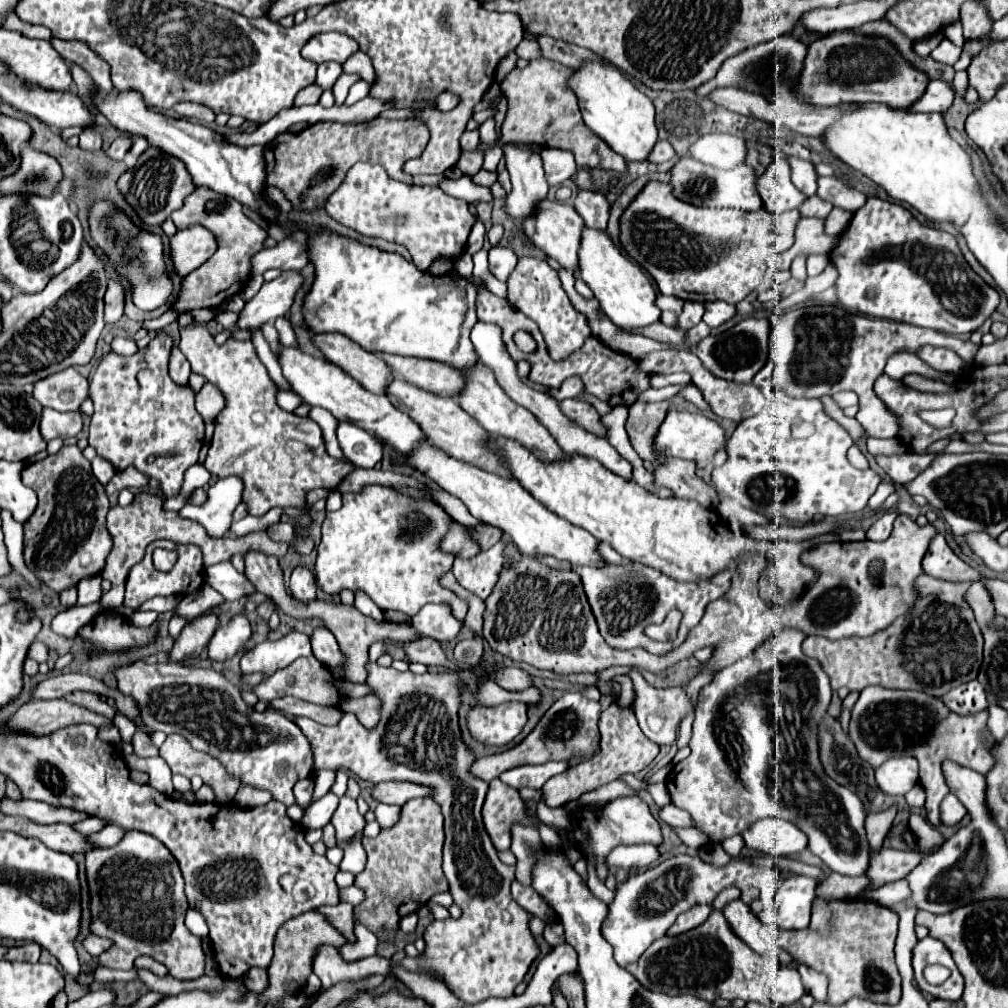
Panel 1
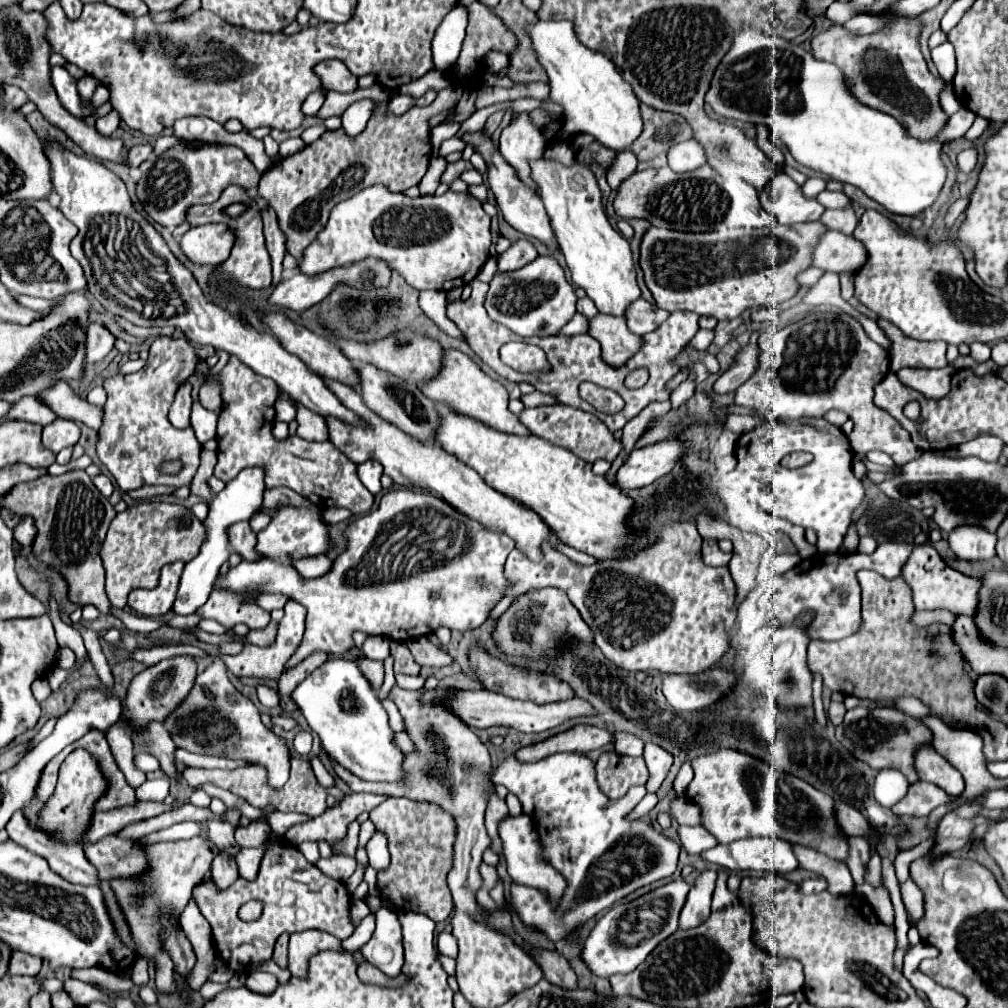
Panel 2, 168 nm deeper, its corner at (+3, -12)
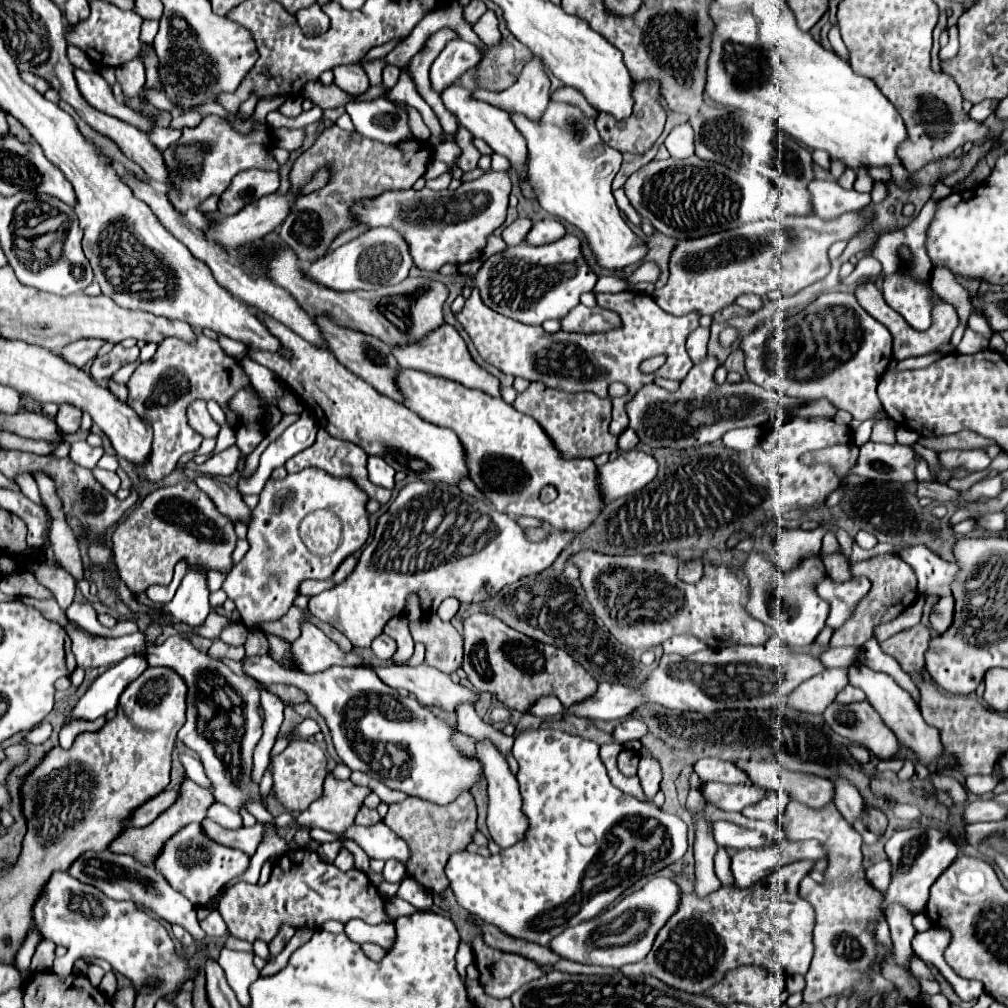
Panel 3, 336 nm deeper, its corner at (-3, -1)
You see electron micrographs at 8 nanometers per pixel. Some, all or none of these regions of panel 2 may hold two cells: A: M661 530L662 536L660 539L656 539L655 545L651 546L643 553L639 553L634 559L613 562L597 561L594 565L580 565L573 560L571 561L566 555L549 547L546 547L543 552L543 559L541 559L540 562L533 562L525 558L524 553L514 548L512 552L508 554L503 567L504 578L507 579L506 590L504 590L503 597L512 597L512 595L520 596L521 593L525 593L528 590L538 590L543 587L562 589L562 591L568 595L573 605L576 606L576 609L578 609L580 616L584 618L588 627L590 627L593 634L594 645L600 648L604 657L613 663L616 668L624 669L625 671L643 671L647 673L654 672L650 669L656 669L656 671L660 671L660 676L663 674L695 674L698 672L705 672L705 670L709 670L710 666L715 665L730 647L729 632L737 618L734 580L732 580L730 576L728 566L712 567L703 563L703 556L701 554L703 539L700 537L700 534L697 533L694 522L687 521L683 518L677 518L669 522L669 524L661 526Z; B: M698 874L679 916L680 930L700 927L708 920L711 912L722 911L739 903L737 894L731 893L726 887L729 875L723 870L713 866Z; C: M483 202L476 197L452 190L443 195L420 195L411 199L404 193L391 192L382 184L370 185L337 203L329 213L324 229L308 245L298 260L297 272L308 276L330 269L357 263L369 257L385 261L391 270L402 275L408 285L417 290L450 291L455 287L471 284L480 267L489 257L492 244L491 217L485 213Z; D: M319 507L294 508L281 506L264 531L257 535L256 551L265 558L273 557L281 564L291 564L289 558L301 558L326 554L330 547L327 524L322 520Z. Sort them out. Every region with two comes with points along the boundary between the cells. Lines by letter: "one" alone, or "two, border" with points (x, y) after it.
A: one
B: two, border (717, 869), (710, 901), (711, 911)
C: one
D: one

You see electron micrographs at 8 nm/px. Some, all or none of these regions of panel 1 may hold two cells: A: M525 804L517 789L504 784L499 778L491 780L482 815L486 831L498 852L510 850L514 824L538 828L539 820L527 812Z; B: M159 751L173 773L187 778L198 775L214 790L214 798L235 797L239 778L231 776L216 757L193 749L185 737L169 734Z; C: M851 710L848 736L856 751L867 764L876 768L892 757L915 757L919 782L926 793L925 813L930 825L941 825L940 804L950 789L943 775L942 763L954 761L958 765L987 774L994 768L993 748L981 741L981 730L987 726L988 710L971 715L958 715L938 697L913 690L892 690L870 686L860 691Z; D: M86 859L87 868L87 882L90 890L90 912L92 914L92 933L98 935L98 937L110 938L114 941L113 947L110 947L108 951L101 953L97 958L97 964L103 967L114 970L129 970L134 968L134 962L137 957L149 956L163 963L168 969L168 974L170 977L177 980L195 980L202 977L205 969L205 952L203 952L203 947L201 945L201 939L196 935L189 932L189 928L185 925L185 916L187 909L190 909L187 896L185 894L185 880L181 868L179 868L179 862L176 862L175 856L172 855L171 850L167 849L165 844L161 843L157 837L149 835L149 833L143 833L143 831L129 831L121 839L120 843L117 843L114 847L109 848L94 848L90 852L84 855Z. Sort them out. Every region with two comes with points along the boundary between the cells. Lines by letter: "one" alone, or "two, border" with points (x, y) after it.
A: one
B: one
C: one
D: one

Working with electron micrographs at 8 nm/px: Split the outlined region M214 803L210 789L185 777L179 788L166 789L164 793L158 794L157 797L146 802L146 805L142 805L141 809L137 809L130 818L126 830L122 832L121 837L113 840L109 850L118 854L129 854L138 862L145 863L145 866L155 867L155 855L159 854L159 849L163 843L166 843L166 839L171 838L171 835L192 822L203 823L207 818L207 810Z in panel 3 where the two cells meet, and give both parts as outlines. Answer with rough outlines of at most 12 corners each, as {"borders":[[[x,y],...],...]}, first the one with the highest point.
{"borders":[[[185,777],[171,809],[149,826],[128,825],[109,850],[155,867],[166,839],[203,823],[210,789]],[[180,788],[166,789],[137,809],[129,826],[149,826],[171,809]]]}

